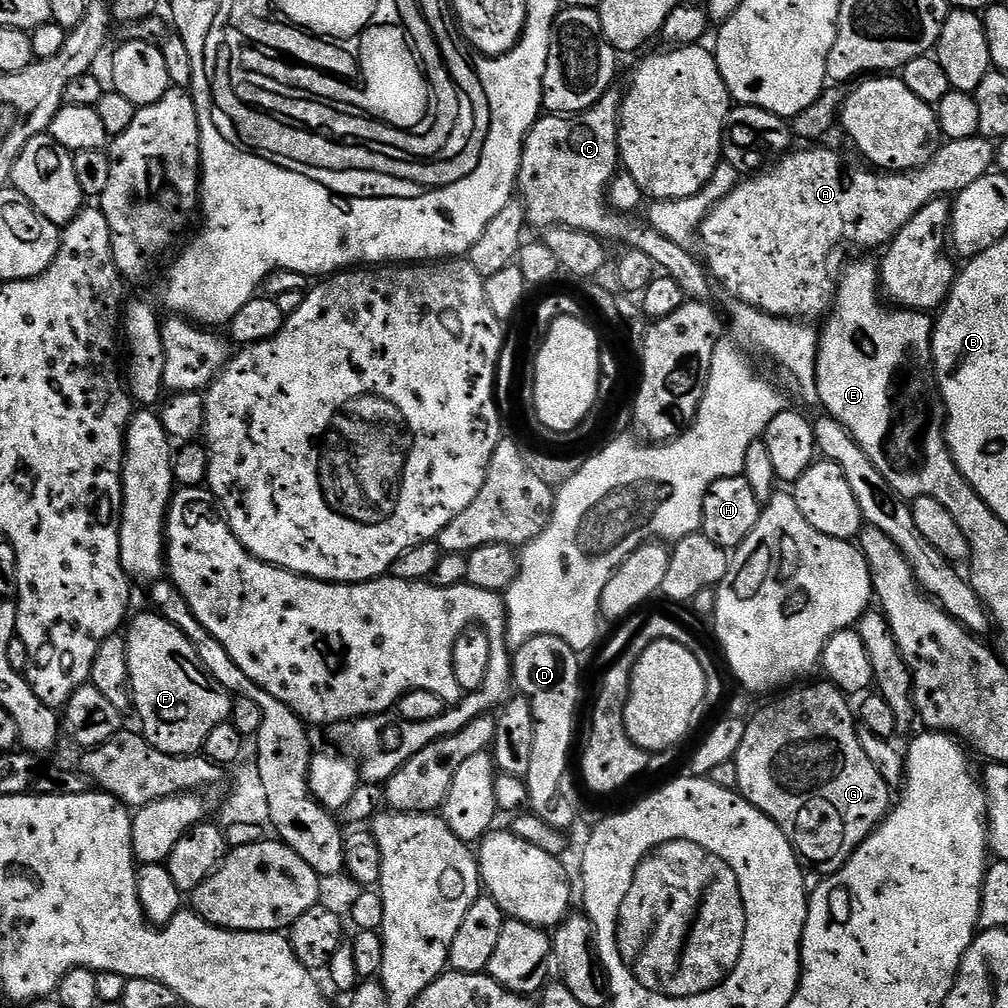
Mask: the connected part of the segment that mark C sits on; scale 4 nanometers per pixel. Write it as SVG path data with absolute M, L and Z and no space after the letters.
M609 90L604 93L604 97L597 102L593 108L587 108L585 112L578 112L575 114L544 114L537 120L536 124L528 132L527 138L524 140L524 149L522 150L522 158L520 159L520 179L518 181L518 196L524 206L524 212L528 215L528 224L534 226L537 224L540 230L547 230L557 226L562 228L579 228L581 232L589 232L595 236L599 236L605 242L611 240L621 240L624 243L625 249L633 248L634 250L642 250L642 254L647 254L650 258L654 259L657 269L660 269L665 275L669 276L678 284L679 288L683 290L685 299L697 304L709 304L714 298L712 286L699 262L694 260L693 256L688 252L690 251L685 245L675 243L672 239L666 238L662 234L658 234L658 230L654 230L651 224L645 222L640 218L629 219L627 215L621 214L613 210L608 202L608 193L606 191L609 184L612 182L613 176L618 171L618 161L620 158L620 148L616 145L618 142L618 130L620 129L620 105L622 103L621 93L616 90Z

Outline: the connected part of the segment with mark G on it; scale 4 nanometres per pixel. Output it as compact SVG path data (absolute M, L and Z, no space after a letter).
M831 682L823 683L808 684L805 688L800 688L797 692L792 692L789 696L784 696L781 700L776 700L773 704L766 705L761 712L754 713L752 721L749 719L744 725L742 746L738 746L735 762L738 766L738 791L740 795L749 800L759 812L769 816L777 824L782 830L782 834L786 834L786 838L792 844L797 857L807 867L809 864L814 871L820 872L819 874L831 874L841 868L852 857L854 850L858 850L858 846L862 846L862 842L866 837L888 815L890 811L890 800L888 804L890 785L882 778L882 774L878 774L878 770L874 770L874 762L870 762L870 758L866 758L866 750L862 750L862 742L858 742L858 734L856 733L858 720L854 715L853 705L852 708L848 705L849 697L841 692L835 684Z

